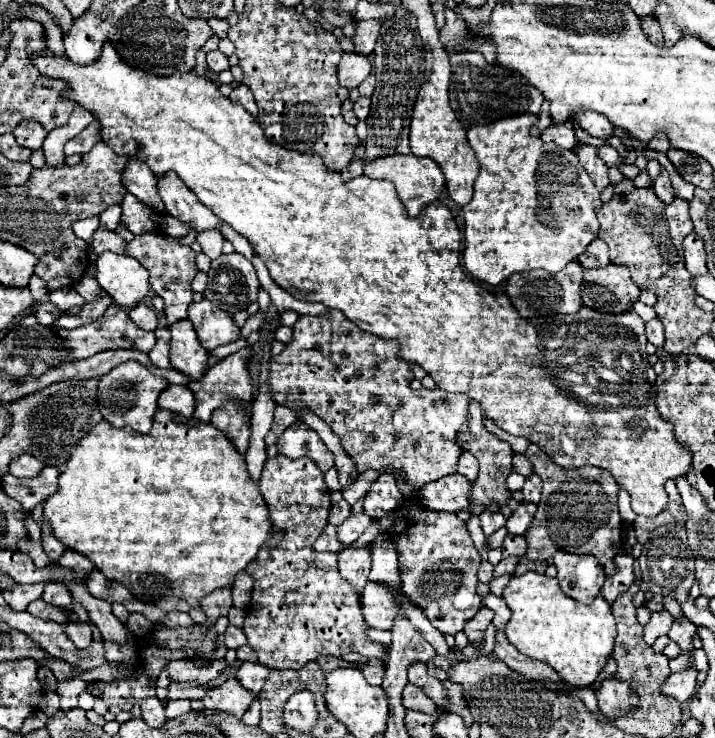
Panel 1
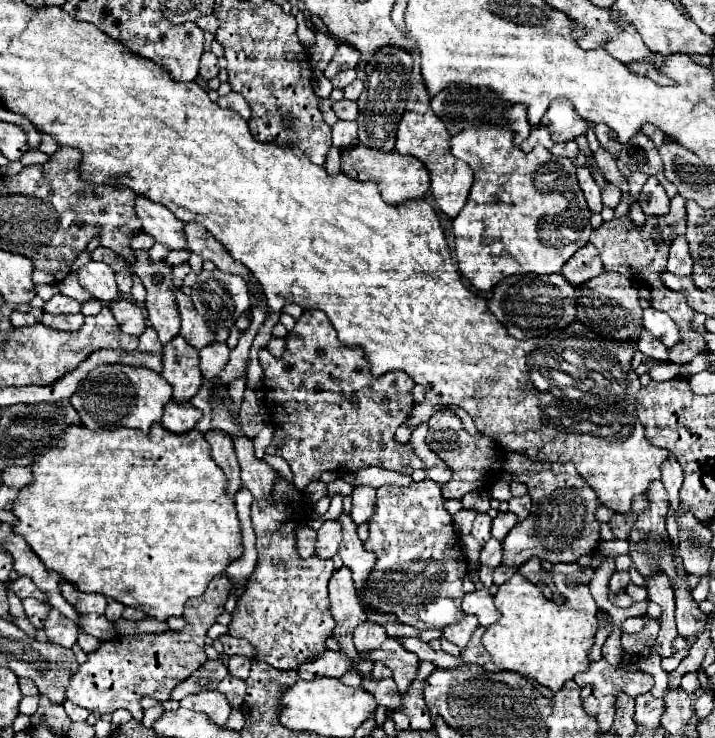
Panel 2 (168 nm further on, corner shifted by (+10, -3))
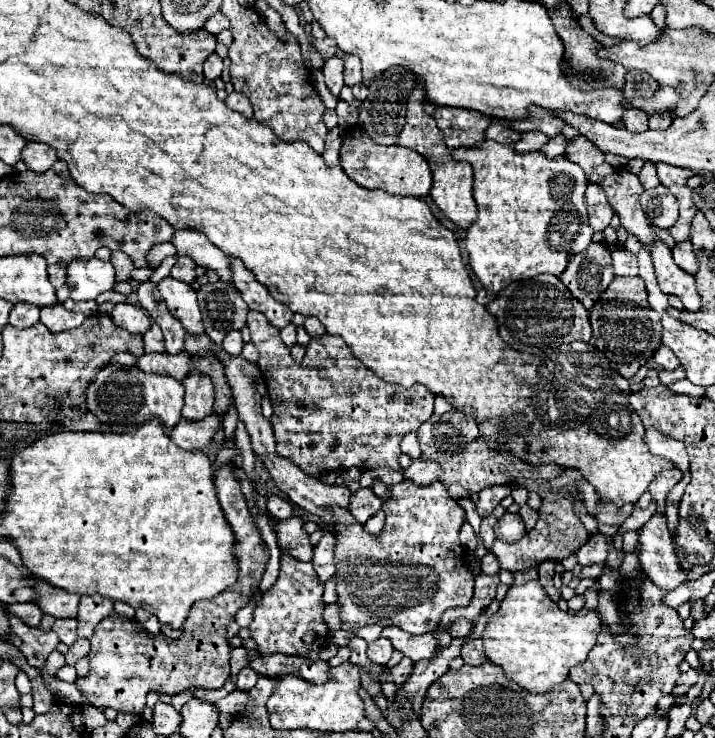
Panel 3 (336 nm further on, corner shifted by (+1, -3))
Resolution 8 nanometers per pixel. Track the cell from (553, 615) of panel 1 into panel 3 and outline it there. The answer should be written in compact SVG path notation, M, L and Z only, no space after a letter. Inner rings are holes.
M531 580L531 582L527 582L527 584L523 584L523 586L511 586L509 590L507 590L507 596L505 596L505 600L501 602L501 608L499 608L499 612L487 622L487 628L485 628L485 632L483 632L483 648L485 648L485 654L487 654L487 658L493 662L493 664L499 664L503 670L505 670L505 676L507 678L511 678L511 680L515 680L519 686L523 686L525 690L529 690L529 692L533 692L533 694L537 694L537 692L551 692L555 686L559 686L559 684L563 684L565 680L567 680L567 672L569 672L569 668L571 666L575 666L575 664L581 664L581 662L585 662L587 660L587 654L589 654L589 650L595 646L595 642L597 642L597 636L599 636L599 632L601 632L601 620L599 620L599 614L595 612L595 610L591 610L591 612L585 612L583 616L579 616L579 614L569 614L569 612L563 612L549 596L547 596L547 592L543 590L543 586L539 584L539 580Z

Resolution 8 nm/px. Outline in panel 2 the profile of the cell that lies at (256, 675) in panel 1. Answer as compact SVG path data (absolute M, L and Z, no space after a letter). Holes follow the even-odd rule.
M226 676L220 684L218 684L218 692L222 692L226 696L226 700L230 702L230 706L234 710L238 710L244 702L244 692L246 692L246 684L244 680L238 680L234 676Z

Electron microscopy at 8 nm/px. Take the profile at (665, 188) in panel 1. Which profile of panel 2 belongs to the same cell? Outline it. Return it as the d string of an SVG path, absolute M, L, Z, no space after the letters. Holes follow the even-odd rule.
M650 176L638 198L638 204L644 210L644 214L646 216L664 216L668 212L668 202L670 202L670 198L666 196L662 184L654 176Z

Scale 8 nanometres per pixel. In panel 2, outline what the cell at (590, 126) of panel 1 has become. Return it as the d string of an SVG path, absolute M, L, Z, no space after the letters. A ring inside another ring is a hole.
M558 98L550 104L548 112L542 118L542 124L548 126L554 142L568 142L584 134L588 124L574 112L574 106L566 98Z

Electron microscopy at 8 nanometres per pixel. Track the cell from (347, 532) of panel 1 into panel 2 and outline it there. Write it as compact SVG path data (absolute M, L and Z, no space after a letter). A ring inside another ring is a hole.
M336 520L322 522L316 538L316 558L328 560L338 552L338 544L342 540L342 530Z

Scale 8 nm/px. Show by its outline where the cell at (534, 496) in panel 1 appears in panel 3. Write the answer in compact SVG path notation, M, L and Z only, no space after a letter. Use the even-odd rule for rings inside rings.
M525 504L525 506L521 506L519 516L523 518L523 522L525 522L525 528L527 528L527 530L531 530L531 528L535 526L535 522L537 522L537 510L529 508L527 504Z

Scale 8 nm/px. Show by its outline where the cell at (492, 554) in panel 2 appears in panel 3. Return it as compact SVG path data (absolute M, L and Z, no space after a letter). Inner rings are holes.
M487 552L483 558L481 558L481 564L479 564L479 568L481 568L481 572L483 574L487 574L487 572L499 572L499 560L491 554L491 552Z

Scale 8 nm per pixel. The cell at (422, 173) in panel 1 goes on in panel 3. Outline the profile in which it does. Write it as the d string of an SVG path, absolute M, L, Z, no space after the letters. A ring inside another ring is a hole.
M359 126L347 128L343 146L341 146L341 168L345 174L363 188L381 188L395 196L417 196L423 198L429 194L433 176L427 160L415 150L401 146L383 146L375 144L369 135Z

